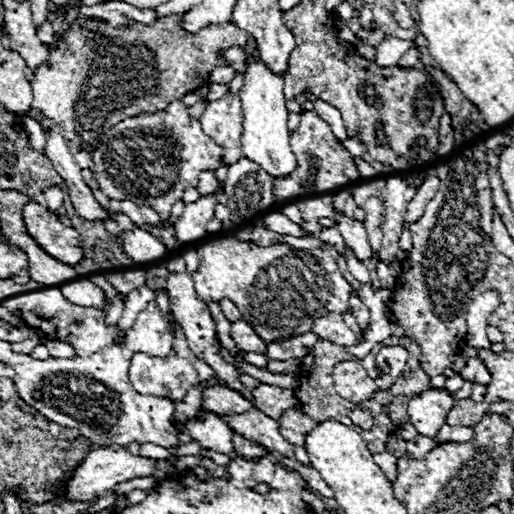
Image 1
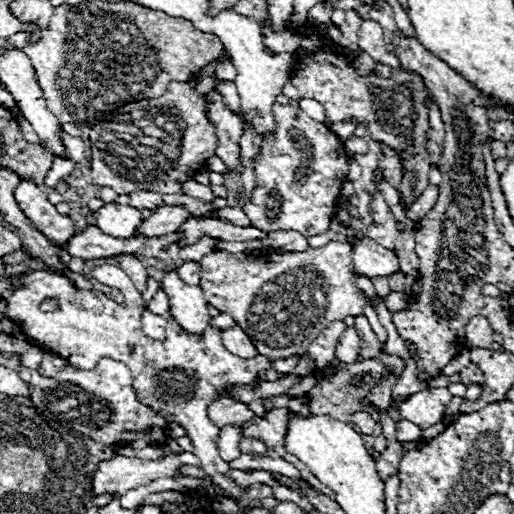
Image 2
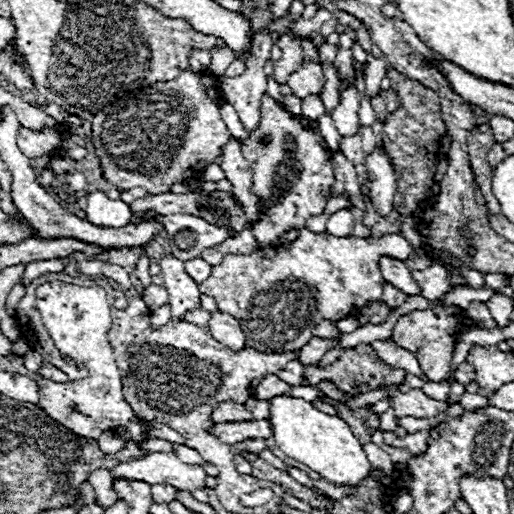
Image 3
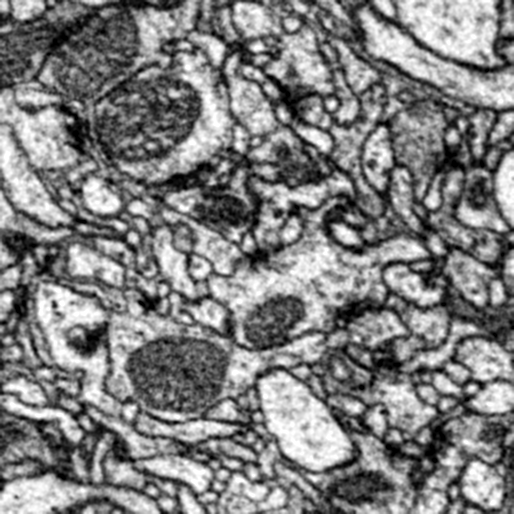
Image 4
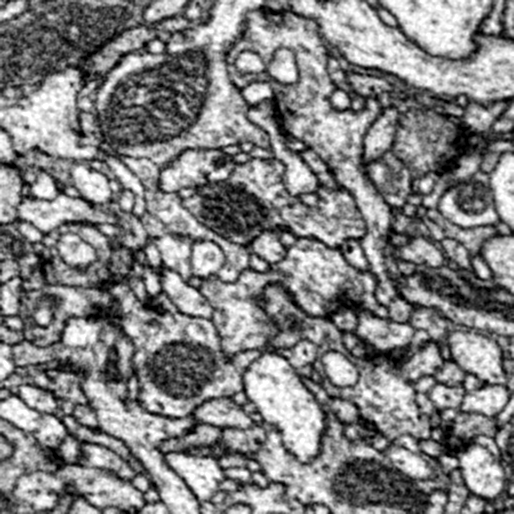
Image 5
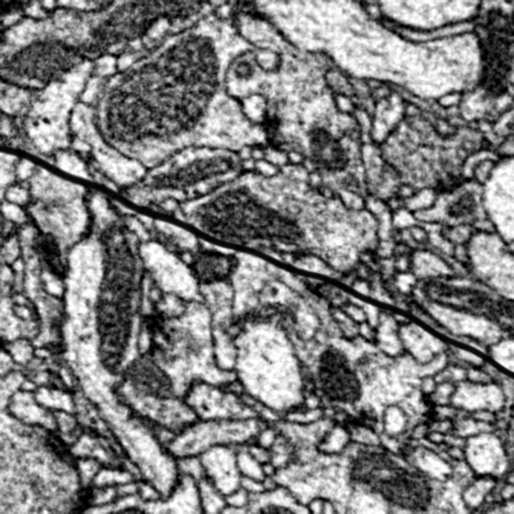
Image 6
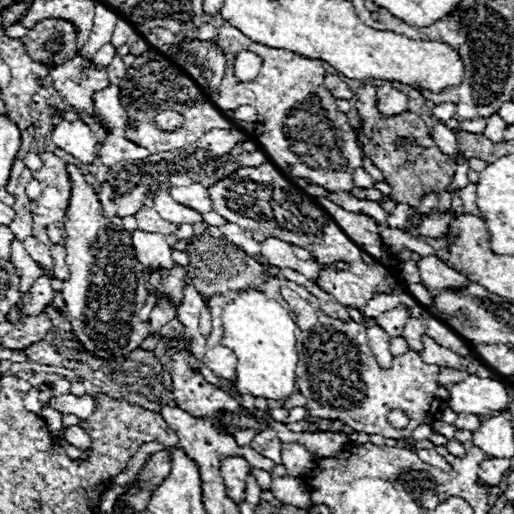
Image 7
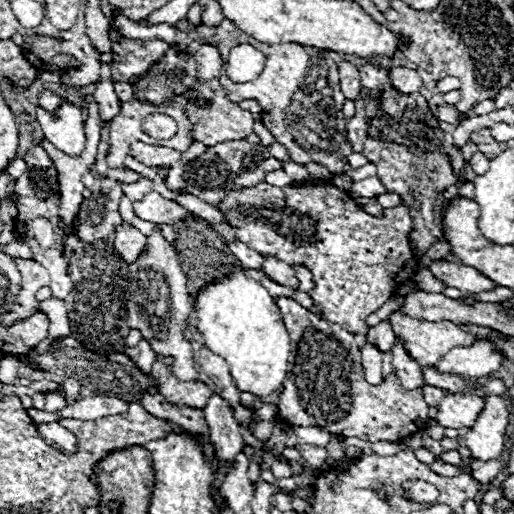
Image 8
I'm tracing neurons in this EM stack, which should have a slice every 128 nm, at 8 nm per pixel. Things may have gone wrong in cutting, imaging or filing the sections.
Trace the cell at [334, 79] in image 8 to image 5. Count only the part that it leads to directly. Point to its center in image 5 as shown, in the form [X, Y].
[338, 137]

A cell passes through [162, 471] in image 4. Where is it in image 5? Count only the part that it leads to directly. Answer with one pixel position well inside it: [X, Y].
[203, 475]

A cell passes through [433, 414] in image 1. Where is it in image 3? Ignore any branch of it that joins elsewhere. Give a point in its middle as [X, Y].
[410, 403]

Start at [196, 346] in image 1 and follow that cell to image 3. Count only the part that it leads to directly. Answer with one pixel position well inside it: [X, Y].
[184, 293]

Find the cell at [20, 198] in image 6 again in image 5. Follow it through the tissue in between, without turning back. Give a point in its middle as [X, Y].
[47, 216]

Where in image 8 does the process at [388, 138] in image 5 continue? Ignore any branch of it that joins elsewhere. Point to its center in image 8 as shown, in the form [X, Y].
[409, 81]

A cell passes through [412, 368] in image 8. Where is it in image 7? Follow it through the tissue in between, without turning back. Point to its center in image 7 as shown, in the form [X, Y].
[414, 331]

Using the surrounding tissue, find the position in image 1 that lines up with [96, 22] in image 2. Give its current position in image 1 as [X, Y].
[99, 28]

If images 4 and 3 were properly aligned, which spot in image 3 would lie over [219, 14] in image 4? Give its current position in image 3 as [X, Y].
[219, 14]

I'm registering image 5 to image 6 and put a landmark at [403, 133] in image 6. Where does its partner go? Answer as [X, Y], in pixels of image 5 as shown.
[406, 127]

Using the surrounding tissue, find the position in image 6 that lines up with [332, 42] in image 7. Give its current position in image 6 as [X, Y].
[337, 38]

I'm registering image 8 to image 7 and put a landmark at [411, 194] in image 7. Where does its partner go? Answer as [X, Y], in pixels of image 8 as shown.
[417, 188]

